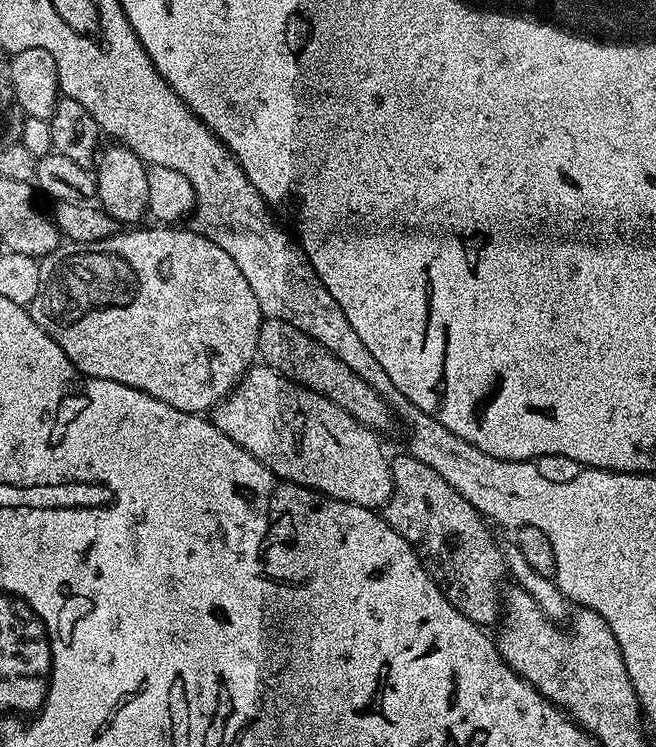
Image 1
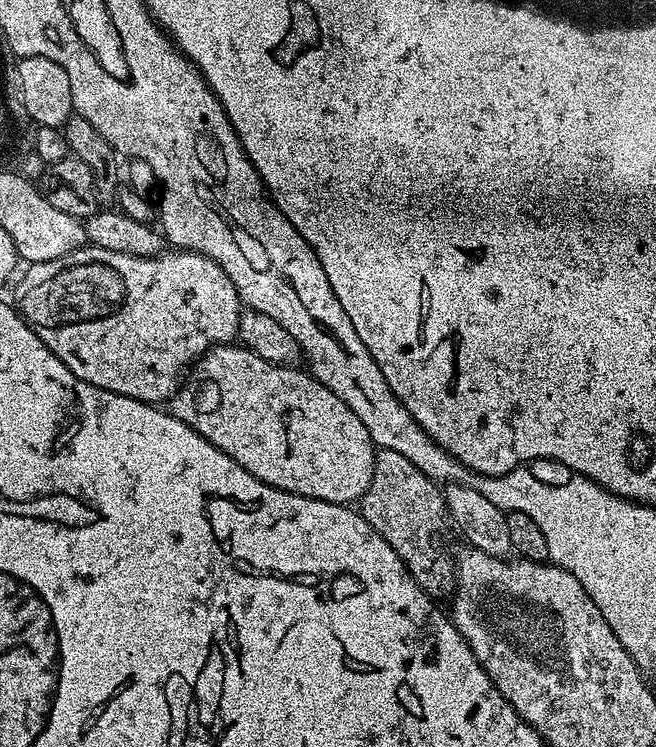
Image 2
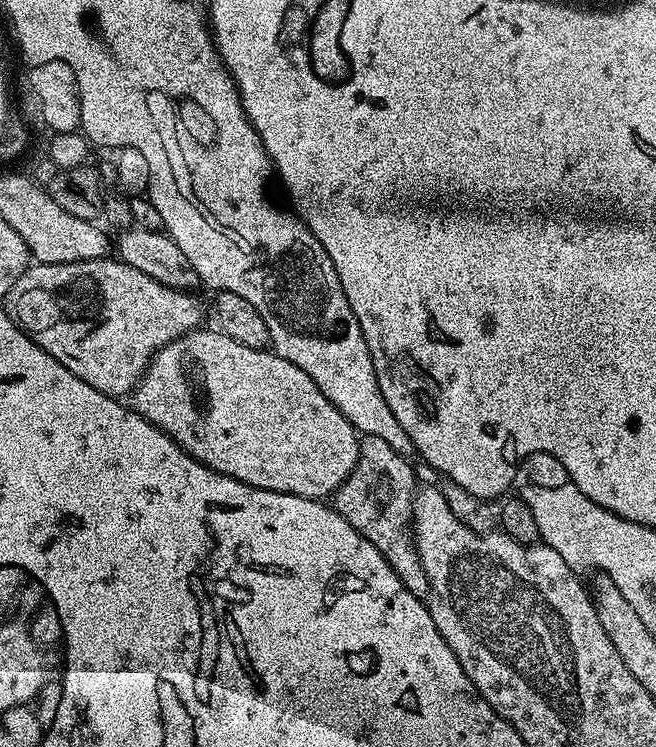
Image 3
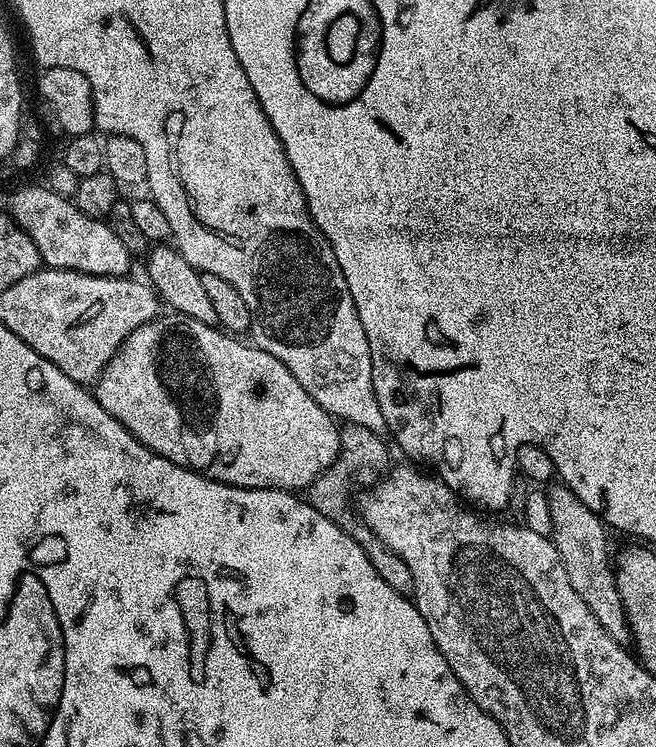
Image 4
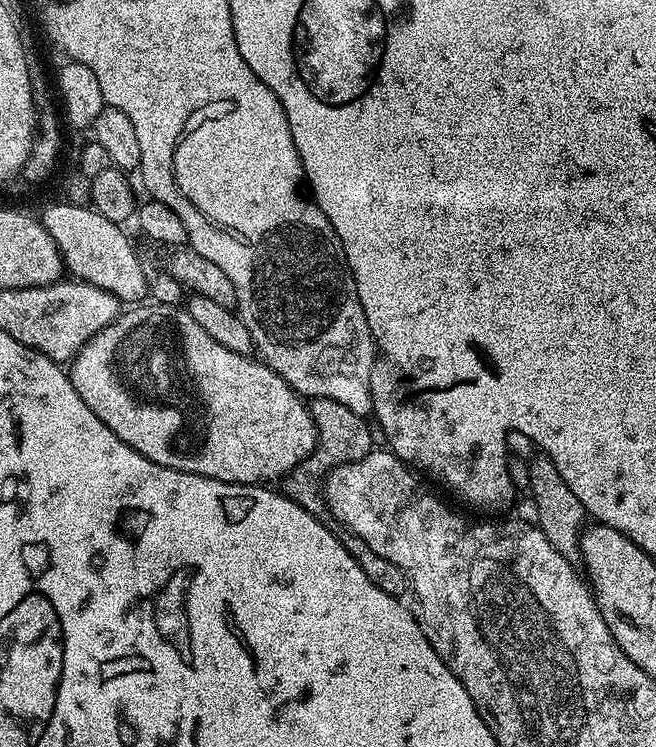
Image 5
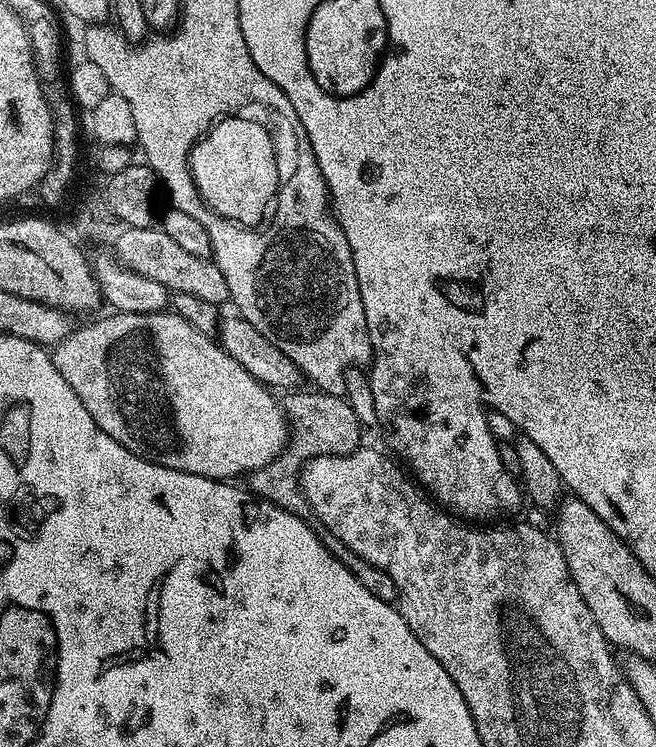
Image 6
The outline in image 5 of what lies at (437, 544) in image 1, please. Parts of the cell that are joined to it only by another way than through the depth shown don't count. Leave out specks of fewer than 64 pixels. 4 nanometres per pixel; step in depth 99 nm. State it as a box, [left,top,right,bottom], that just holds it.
[283,398,410,598]

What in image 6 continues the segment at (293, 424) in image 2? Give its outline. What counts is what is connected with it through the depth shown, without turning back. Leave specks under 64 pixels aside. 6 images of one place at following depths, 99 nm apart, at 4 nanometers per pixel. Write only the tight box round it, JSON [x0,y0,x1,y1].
[51,310,288,482]

